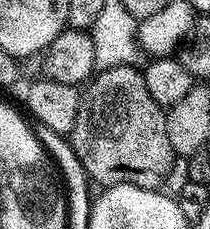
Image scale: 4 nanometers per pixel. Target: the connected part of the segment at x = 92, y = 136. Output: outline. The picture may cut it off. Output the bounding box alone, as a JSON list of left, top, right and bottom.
[71,65,174,191]

